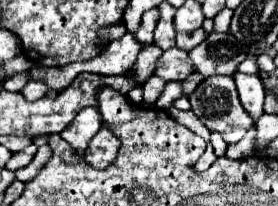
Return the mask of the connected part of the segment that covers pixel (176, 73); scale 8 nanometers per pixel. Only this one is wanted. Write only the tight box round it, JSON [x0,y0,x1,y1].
[154,48,194,82]

